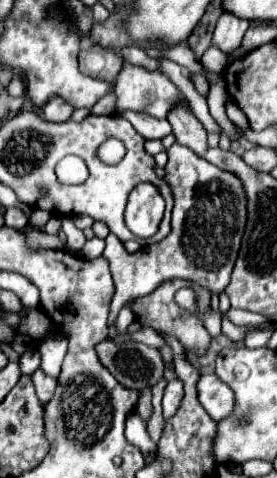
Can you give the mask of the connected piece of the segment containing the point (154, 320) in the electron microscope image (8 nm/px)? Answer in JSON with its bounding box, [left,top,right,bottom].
[129,278,211,354]

